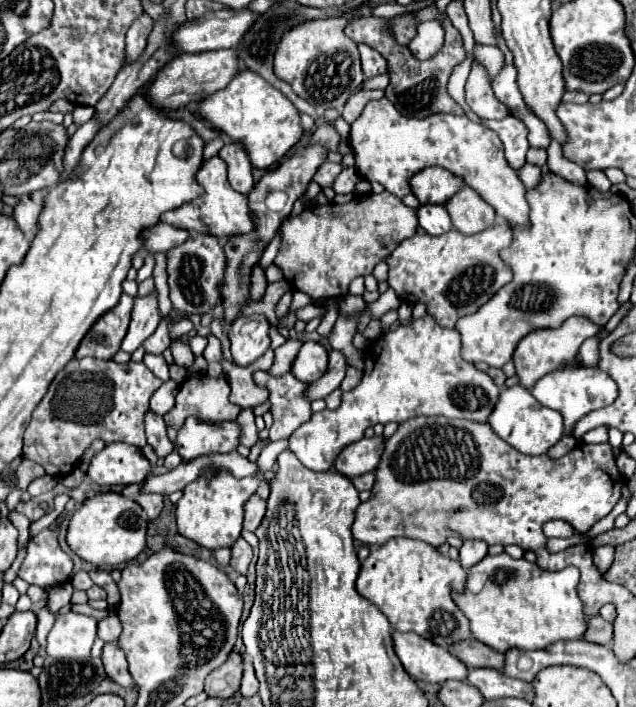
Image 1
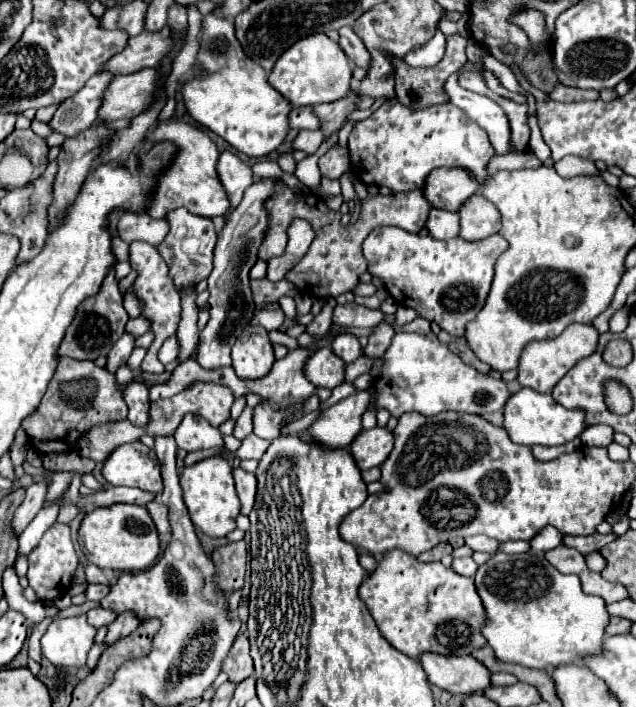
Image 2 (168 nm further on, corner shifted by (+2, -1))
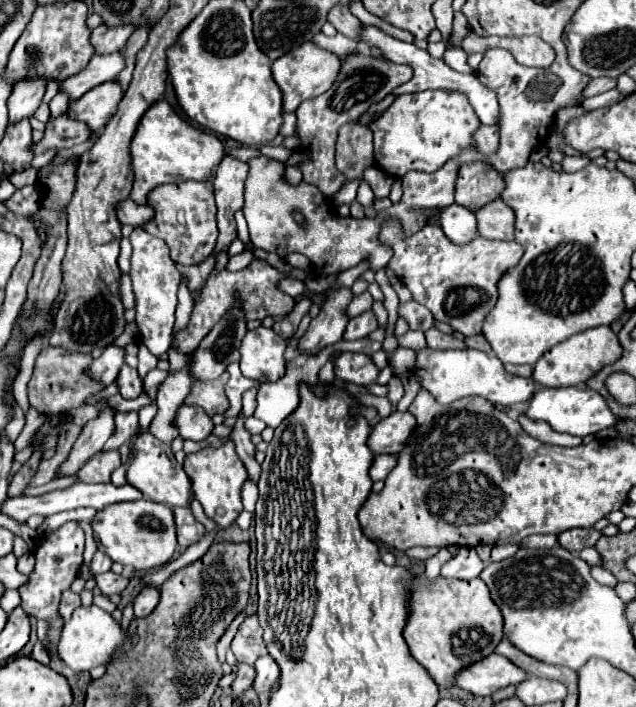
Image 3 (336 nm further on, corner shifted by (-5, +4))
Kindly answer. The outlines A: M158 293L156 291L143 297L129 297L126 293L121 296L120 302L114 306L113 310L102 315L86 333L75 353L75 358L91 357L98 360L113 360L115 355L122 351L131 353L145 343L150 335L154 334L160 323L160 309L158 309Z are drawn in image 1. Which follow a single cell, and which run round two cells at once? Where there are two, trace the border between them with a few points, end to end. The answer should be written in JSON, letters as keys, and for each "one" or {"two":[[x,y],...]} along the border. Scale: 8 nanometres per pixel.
{"A":{"two":[[135,298],[127,331],[121,341],[121,349]]}}

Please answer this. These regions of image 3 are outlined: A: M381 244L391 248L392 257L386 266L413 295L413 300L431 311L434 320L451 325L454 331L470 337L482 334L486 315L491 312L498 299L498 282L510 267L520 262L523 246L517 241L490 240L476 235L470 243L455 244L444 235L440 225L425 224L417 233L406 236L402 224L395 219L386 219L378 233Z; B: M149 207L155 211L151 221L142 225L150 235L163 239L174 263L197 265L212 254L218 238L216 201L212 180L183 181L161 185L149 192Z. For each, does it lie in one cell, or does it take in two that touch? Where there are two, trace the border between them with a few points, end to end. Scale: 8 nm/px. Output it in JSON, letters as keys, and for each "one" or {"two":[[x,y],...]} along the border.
{"A":"one","B":"one"}

